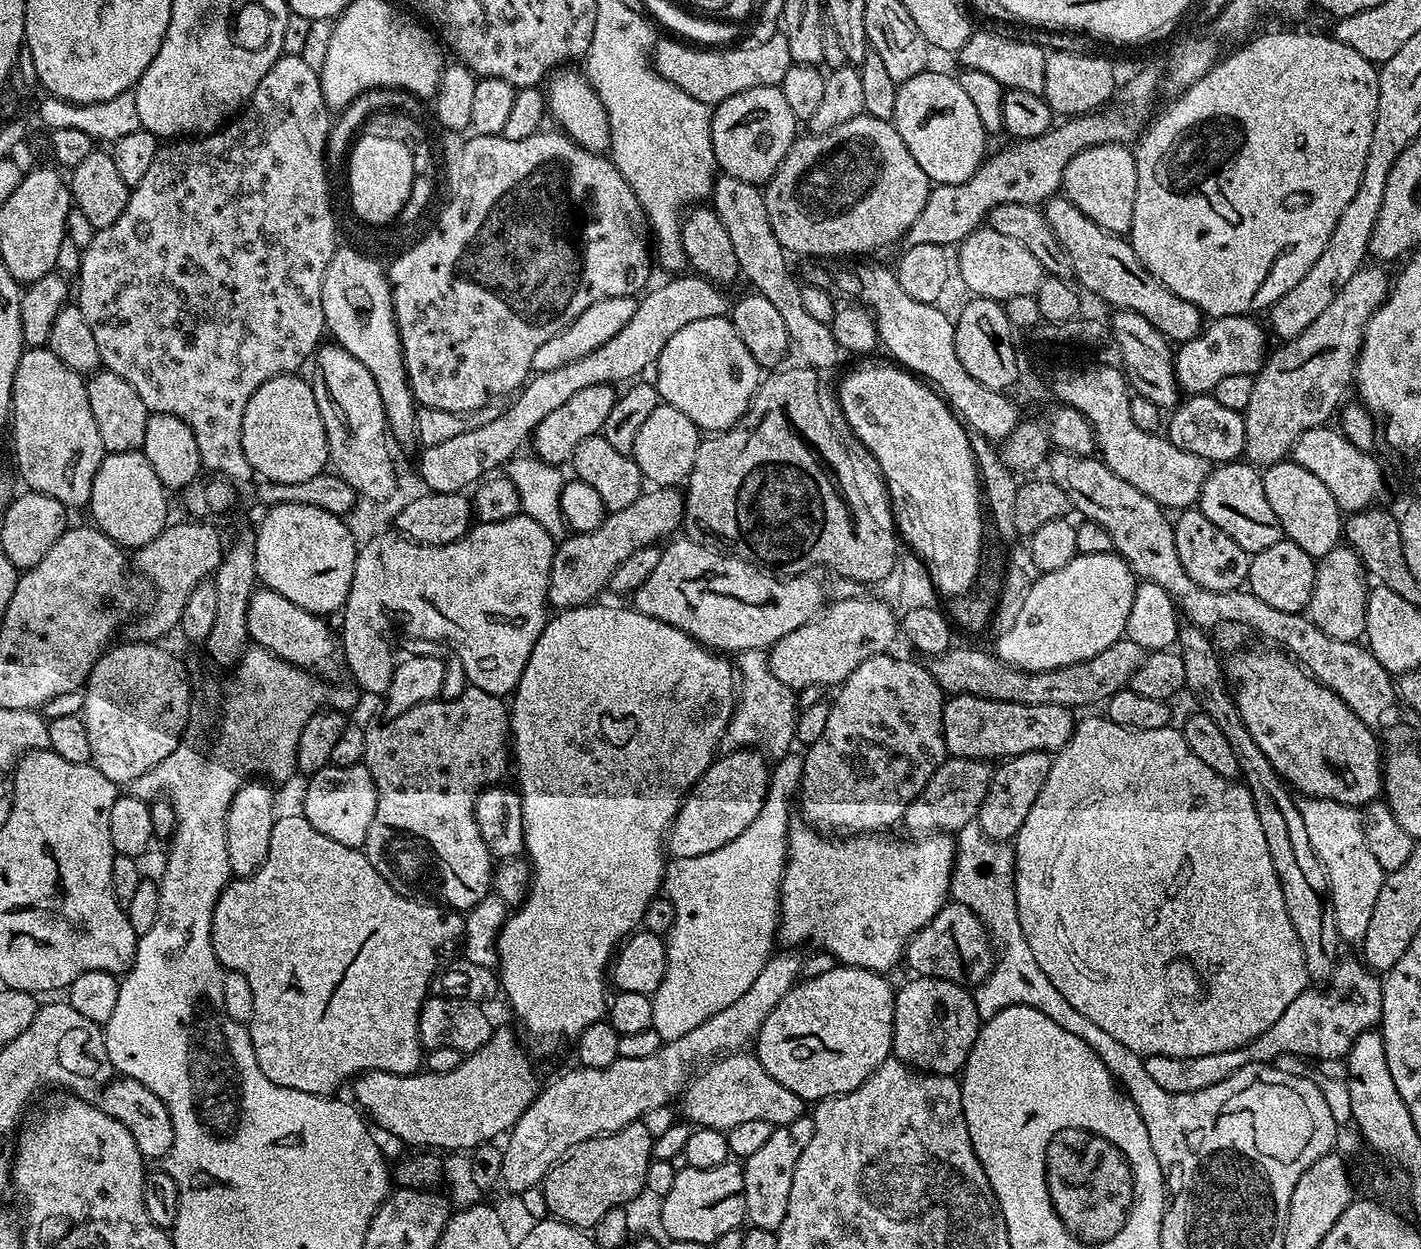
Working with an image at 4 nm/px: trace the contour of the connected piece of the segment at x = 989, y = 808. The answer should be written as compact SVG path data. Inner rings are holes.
M1050 752L1009 755L1008 761L993 771L992 785L978 817L980 829L992 840L1015 841L1018 830L1022 830L1022 822L1026 822L1026 814L1030 814L1030 806L1034 806L1034 798L1038 798L1038 790L1042 790L1046 782L1046 774L1050 774L1052 758Z

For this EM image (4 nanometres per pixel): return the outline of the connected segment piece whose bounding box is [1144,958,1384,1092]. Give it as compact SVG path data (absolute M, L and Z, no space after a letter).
M1341 959L1326 986L1305 988L1298 998L1294 998L1294 1002L1290 1002L1290 1006L1286 1006L1282 1018L1278 1018L1270 1030L1258 1034L1256 1040L1234 1050L1194 1058L1149 1056L1144 1060L1146 1074L1150 1074L1150 1078L1154 1078L1154 1082L1158 1082L1158 1086L1167 1092L1197 1092L1230 1078L1230 1074L1242 1070L1242 1066L1276 1062L1281 1056L1299 1056L1309 1061L1343 1061L1350 1046L1354 1046L1354 1038L1363 1032L1373 1031L1379 1025L1383 989L1381 977L1363 959Z

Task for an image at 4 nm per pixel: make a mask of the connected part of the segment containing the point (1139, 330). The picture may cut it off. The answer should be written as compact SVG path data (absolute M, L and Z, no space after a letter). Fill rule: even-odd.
M1116 310L1113 311L1111 315L1112 328L1110 324L1110 336L1116 339L1116 348L1120 351L1121 362L1119 361L1119 363L1122 365L1122 371L1129 385L1131 385L1135 391L1137 388L1150 403L1157 404L1158 407L1165 408L1165 410L1175 408L1182 399L1182 393L1180 391L1180 384L1176 381L1176 362L1174 359L1173 345L1157 328L1150 326L1150 322L1146 322L1146 318L1142 318L1142 314Z

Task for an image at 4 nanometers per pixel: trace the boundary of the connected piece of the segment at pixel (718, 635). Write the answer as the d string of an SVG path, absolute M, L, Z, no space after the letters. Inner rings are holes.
M687 538L679 539L673 539L667 545L669 548L665 547L661 551L658 566L654 566L650 578L646 578L646 582L642 582L642 586L631 593L630 604L635 611L682 630L717 653L739 654L755 648L771 649L772 645L786 638L790 630L798 630L798 626L816 619L825 607L824 588L815 580L815 575L781 578L771 571L761 570L749 560L739 560L737 556L719 552L714 546L699 544Z

